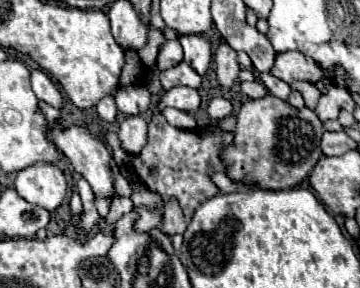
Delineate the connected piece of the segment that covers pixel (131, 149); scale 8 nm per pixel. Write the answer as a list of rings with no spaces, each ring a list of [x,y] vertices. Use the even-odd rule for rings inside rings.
[[[128,116],[118,128],[118,140],[128,154],[138,154],[146,144],[146,120],[142,116]]]

